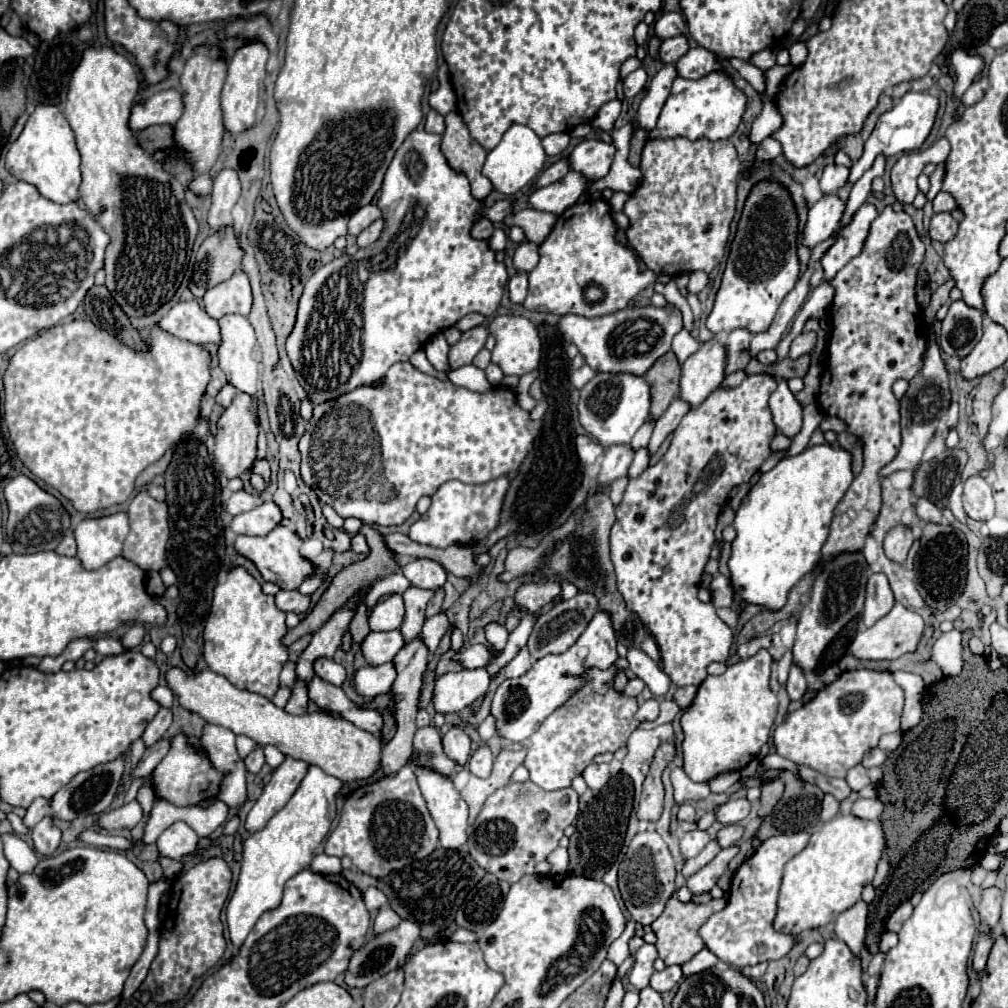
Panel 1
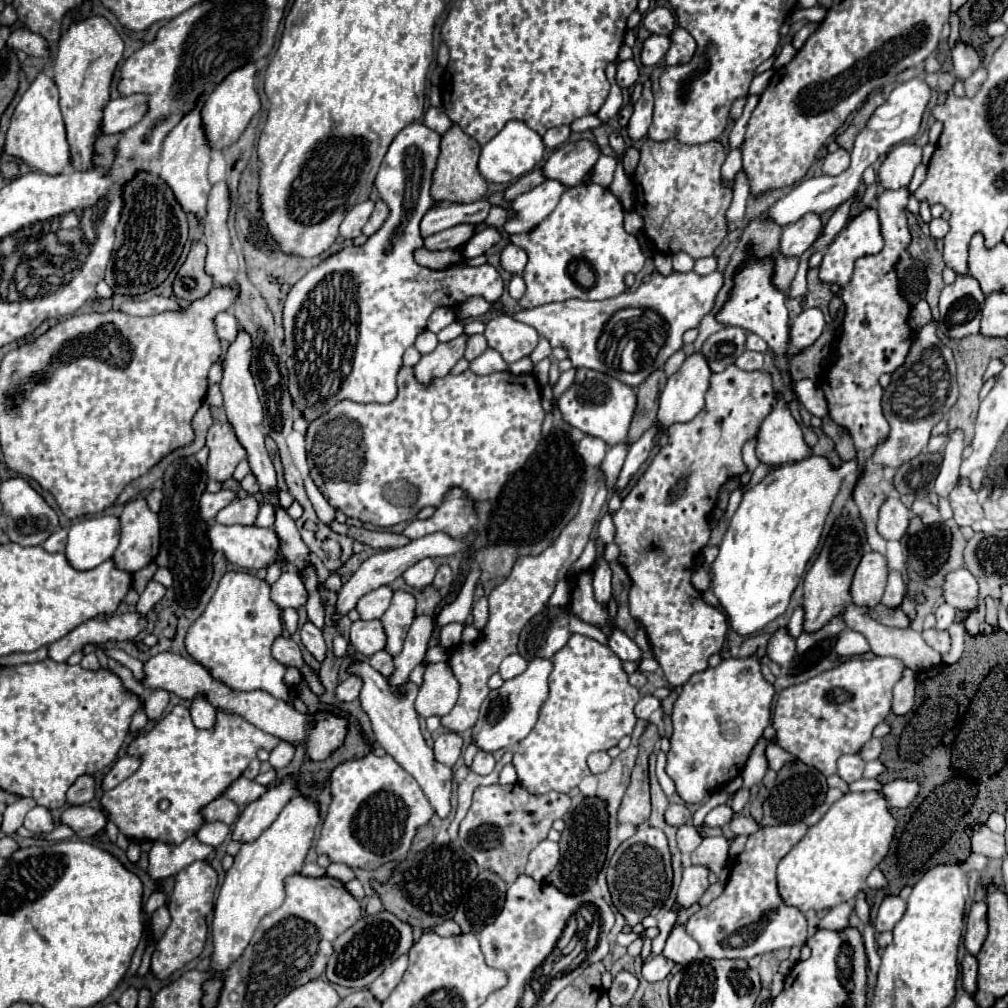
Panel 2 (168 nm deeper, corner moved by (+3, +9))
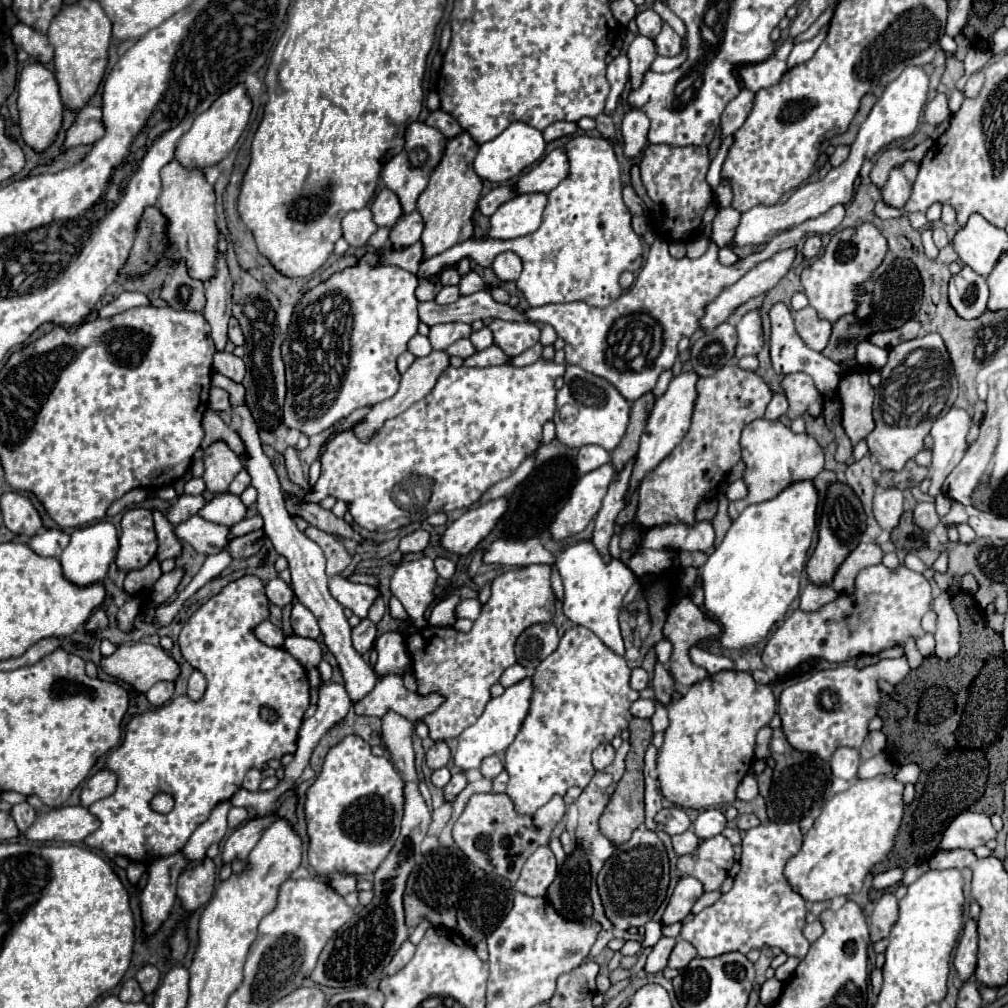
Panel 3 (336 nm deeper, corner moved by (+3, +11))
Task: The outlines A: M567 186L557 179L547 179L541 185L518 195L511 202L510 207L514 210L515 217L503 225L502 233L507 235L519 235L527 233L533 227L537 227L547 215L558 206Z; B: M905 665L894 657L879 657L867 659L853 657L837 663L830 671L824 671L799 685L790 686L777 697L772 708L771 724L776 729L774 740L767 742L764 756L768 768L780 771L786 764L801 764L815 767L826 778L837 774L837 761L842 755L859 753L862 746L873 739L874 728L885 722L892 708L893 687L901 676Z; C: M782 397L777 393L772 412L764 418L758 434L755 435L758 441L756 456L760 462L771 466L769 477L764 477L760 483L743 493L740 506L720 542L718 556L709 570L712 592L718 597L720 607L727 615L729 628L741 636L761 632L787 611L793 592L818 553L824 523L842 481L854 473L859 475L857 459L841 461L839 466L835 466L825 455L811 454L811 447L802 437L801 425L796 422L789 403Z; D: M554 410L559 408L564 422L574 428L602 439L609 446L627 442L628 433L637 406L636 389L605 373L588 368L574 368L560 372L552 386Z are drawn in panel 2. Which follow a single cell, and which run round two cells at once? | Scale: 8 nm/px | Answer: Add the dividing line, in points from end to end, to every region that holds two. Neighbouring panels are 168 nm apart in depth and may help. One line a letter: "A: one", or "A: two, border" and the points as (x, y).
A: one
B: two, border (773, 741), (791, 752), (799, 761)
C: two, border (810, 454), (804, 458), (785, 462), (771, 468)
D: two, border (577, 368), (573, 381), (557, 399), (557, 407)

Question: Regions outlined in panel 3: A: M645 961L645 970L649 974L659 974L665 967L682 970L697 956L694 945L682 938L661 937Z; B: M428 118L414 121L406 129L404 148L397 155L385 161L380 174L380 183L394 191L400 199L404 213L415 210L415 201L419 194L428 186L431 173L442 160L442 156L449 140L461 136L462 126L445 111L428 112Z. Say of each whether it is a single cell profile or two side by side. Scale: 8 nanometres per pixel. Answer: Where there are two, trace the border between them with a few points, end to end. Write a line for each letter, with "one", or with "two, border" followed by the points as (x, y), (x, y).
A: two, border (677, 939), (667, 960), (667, 966)
B: two, border (422, 120), (433, 126), (448, 140)

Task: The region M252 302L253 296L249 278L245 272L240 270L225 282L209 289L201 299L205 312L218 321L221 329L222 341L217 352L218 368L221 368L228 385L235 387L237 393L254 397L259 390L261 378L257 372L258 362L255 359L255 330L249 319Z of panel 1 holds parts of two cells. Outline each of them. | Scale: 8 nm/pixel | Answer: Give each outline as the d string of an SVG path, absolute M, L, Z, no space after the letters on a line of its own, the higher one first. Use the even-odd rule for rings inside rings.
M240 270L225 282L209 289L201 299L205 312L217 321L229 314L249 317L252 302L249 278Z
M229 314L222 316L218 320L221 329L221 343L217 352L218 368L224 372L228 385L236 388L237 393L248 394L254 397L259 390L261 378L257 372L257 360L255 359L255 330L250 323L249 317L239 314Z

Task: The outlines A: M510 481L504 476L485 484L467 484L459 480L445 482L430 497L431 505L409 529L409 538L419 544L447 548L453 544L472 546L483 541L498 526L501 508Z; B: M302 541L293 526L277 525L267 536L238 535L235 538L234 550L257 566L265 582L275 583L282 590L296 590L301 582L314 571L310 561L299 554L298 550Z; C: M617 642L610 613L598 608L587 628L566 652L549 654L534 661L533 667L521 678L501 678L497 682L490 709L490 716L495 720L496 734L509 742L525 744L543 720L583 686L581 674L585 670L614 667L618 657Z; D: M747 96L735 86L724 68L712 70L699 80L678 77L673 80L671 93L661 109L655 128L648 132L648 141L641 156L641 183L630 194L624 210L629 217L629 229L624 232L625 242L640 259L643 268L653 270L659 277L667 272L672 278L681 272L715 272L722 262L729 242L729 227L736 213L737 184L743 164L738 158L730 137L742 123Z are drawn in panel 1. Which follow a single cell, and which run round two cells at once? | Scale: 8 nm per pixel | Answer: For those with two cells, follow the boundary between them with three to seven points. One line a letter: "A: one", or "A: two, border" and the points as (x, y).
A: one
B: one
C: one
D: two, border (648, 139), (677, 136), (692, 140), (702, 137), (713, 141), (723, 138), (729, 139)

